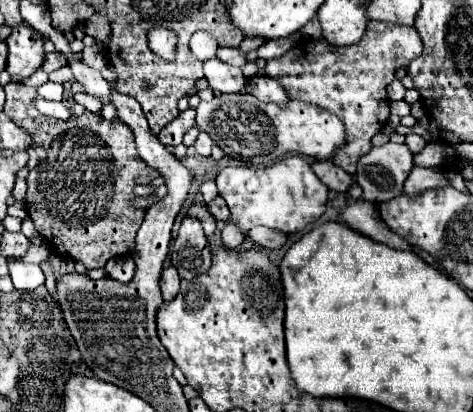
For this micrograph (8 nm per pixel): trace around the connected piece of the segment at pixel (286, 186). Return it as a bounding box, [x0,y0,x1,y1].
[215,156,329,234]

